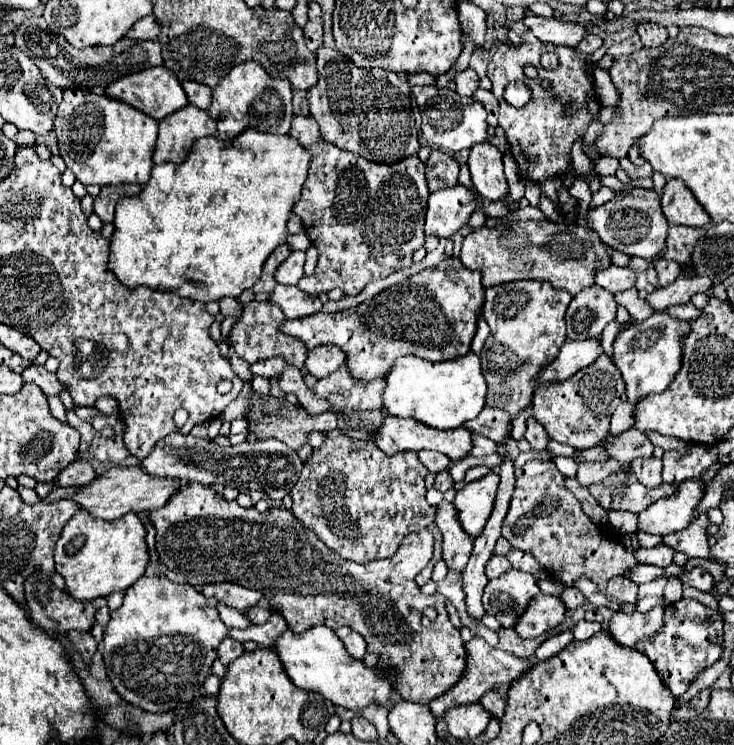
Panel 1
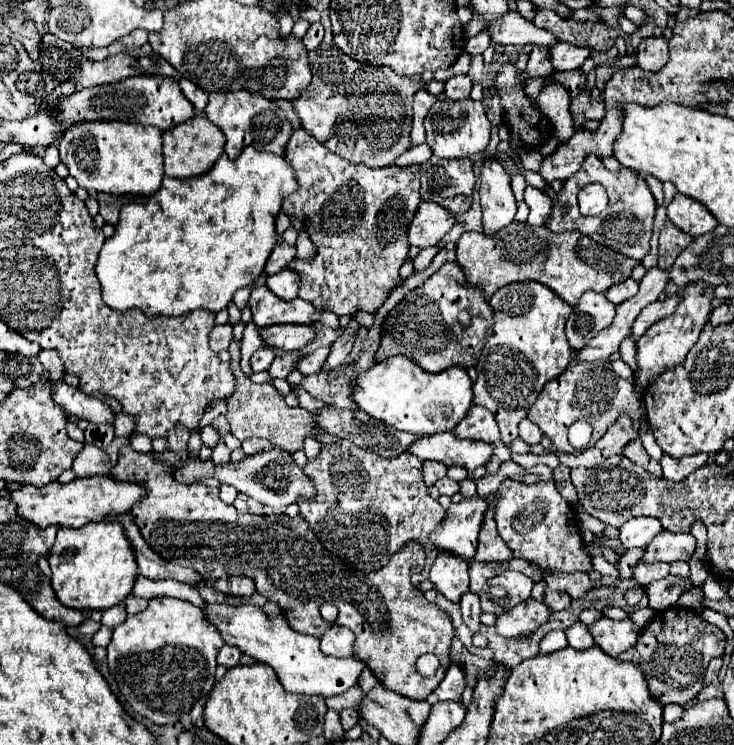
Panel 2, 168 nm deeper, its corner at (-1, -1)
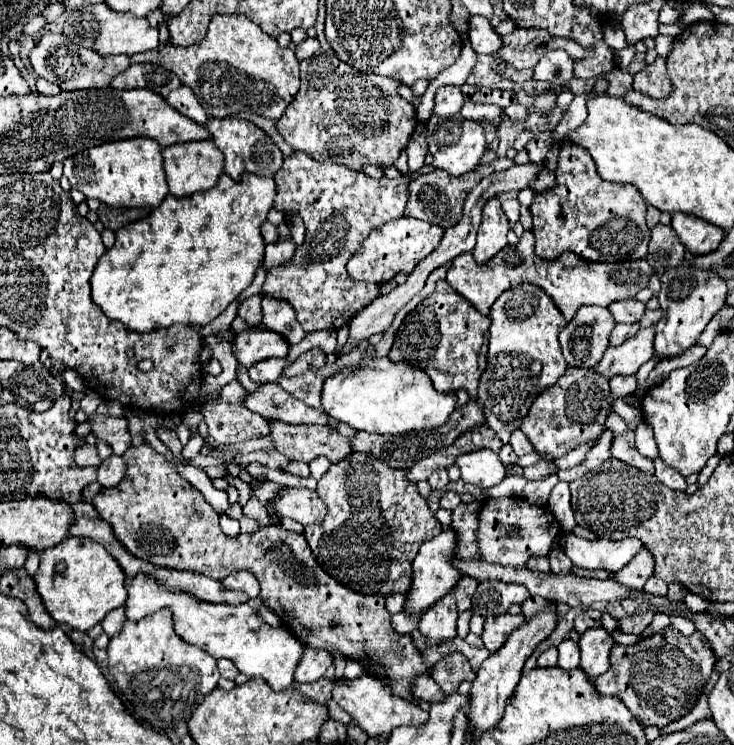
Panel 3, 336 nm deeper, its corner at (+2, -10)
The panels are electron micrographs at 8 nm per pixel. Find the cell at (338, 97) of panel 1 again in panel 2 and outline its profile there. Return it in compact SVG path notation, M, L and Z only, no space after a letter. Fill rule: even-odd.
M322 42L316 50L308 52L308 62L312 68L312 82L292 102L294 112L300 118L302 128L312 134L318 142L328 146L330 152L340 154L344 160L352 164L366 164L370 168L392 166L392 162L410 148L410 128L412 128L412 100L414 94L424 86L420 76L398 76L388 66L384 68L368 68L346 56L338 46ZM388 78L388 90L380 90L380 82Z

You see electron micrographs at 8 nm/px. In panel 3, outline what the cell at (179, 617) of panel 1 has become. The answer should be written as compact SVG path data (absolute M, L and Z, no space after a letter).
M167 607L141 621L127 621L121 633L111 637L107 655L109 673L113 675L117 689L131 705L137 719L153 729L175 729L177 725L187 723L191 713L219 681L217 661L199 647L185 643L173 631L173 613Z

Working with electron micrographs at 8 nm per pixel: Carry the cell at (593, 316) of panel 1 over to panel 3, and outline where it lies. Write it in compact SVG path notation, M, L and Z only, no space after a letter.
M583 305L575 317L567 323L567 327L559 333L559 343L561 343L561 351L563 357L567 361L569 367L595 367L605 349L609 347L609 333L615 325L615 319L609 315L609 311L605 307L597 307L597 305Z

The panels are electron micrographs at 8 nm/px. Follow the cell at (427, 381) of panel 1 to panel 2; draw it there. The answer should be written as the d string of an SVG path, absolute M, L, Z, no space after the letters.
M390 356L376 362L372 368L356 374L350 388L350 398L356 402L358 410L388 426L414 434L450 432L472 406L472 380L464 368L448 368L440 374L430 374L404 356Z

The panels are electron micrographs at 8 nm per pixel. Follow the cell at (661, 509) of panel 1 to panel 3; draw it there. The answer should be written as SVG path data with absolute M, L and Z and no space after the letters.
M567 533L565 555L573 561L573 565L589 569L589 571L593 569L619 571L633 559L633 555L641 547L643 543L637 537L627 537L621 541L611 541L611 539L587 541L579 535Z

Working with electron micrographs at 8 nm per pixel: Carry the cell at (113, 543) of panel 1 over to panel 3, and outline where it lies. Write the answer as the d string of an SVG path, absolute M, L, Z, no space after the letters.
M69 537L65 543L41 551L41 565L33 579L49 615L59 625L79 631L101 623L107 611L123 605L127 599L125 573L117 559L113 559L101 543L83 537Z

